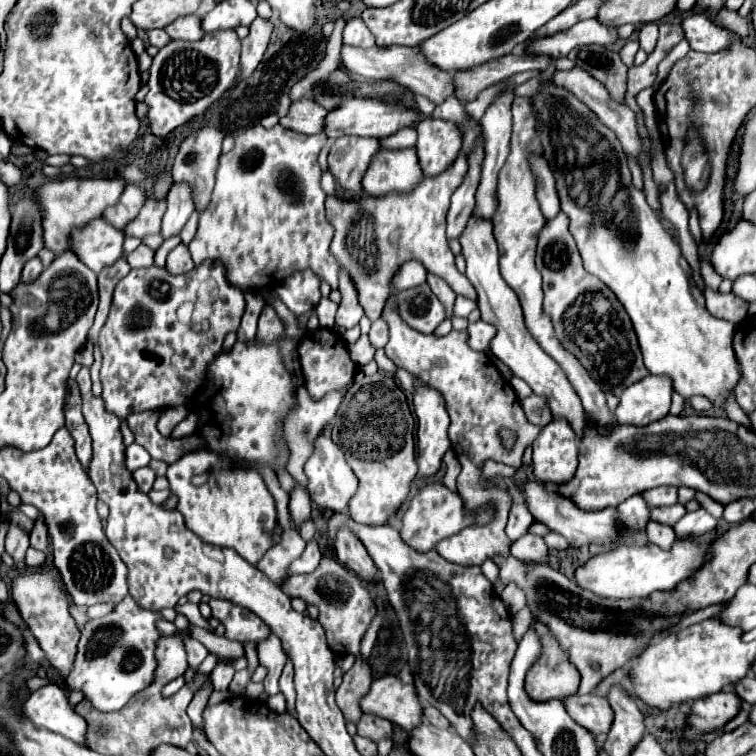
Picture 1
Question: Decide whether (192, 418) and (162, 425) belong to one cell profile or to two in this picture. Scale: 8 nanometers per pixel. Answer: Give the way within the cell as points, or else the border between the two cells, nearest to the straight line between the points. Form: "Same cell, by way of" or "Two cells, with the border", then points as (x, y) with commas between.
Two cells, with the border (171, 436), (173, 429), (189, 415), (191, 409)

